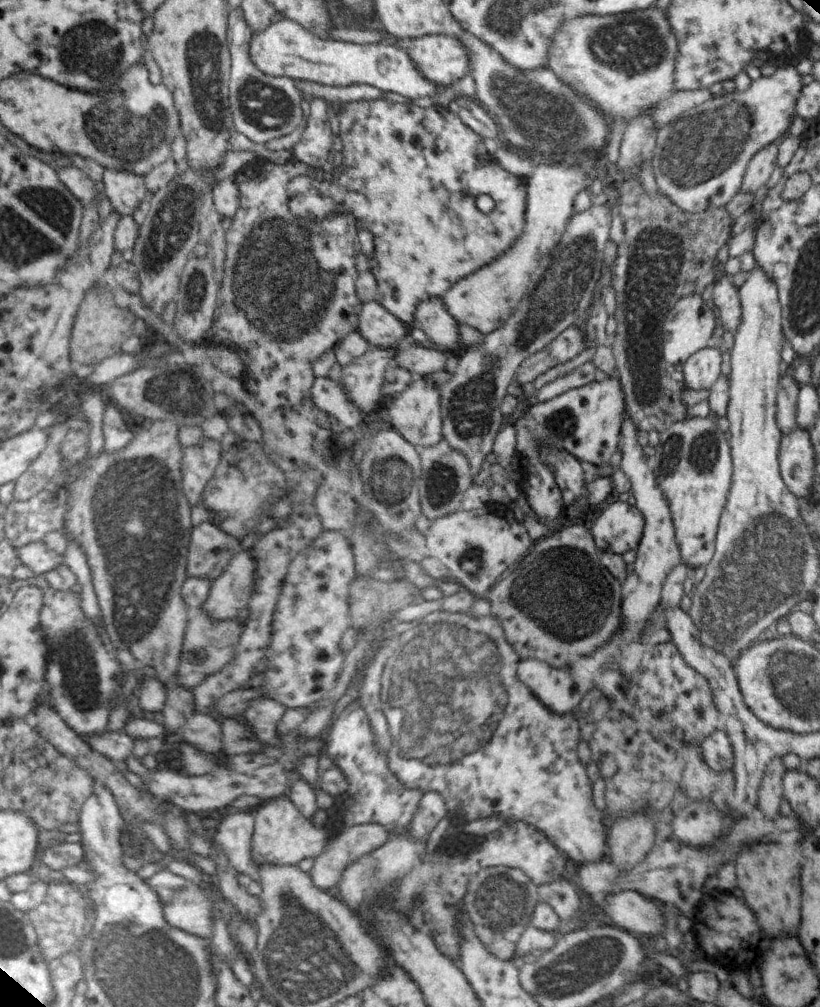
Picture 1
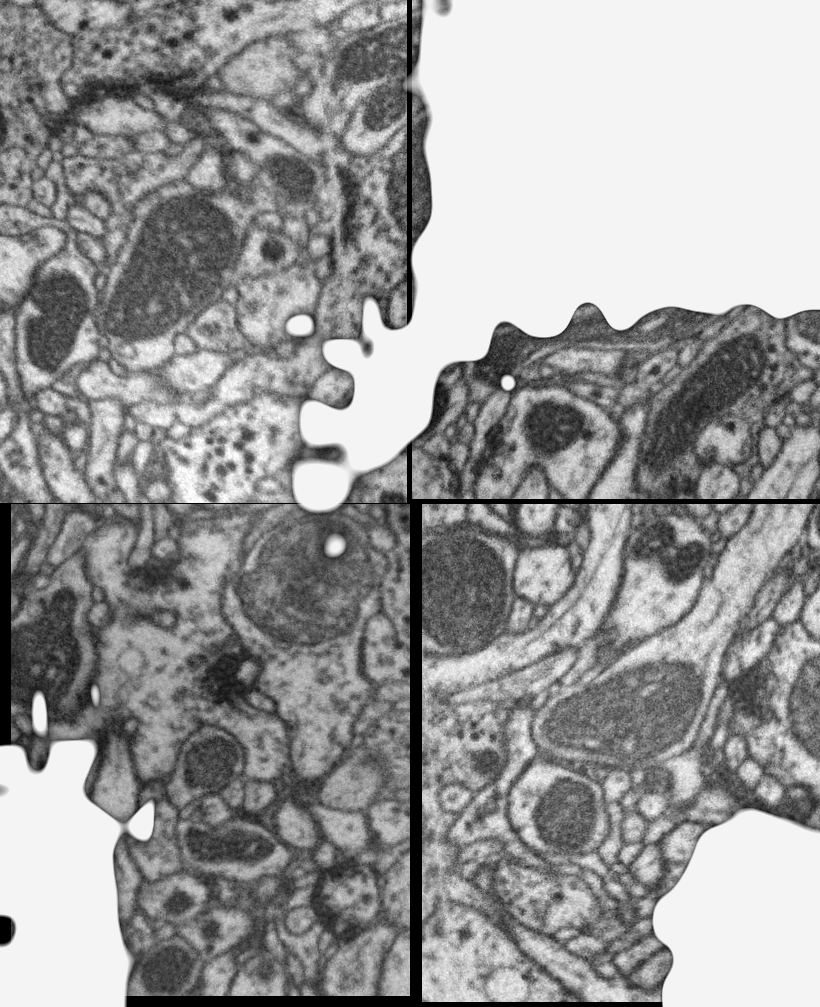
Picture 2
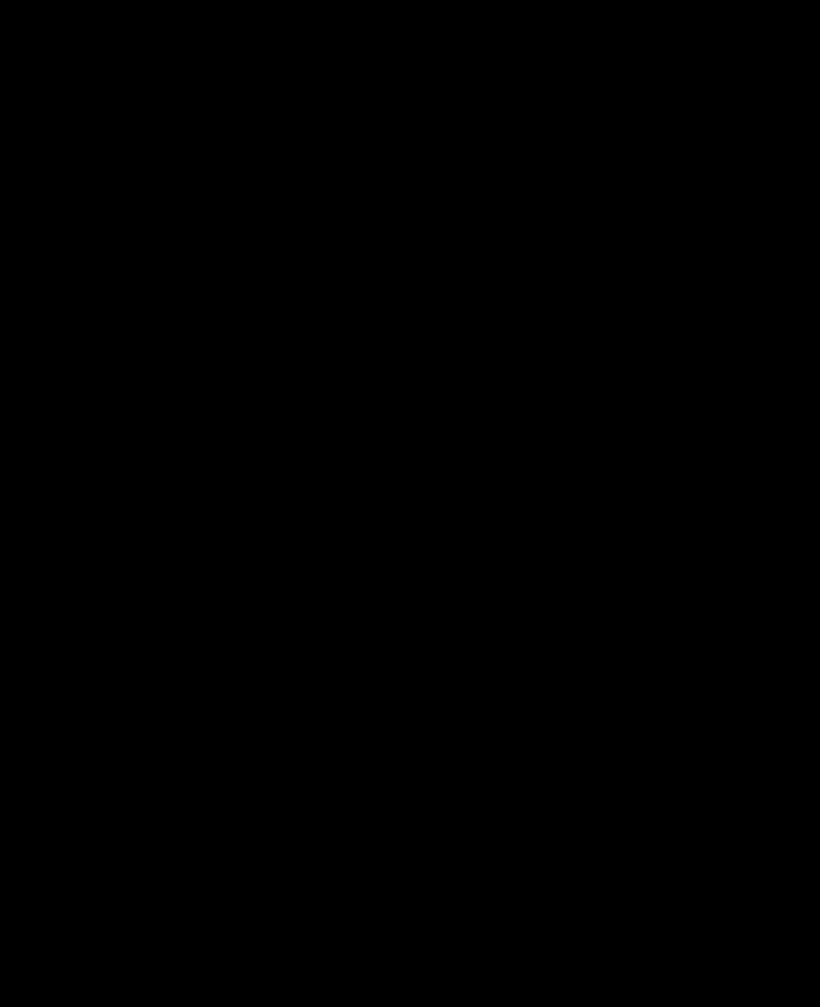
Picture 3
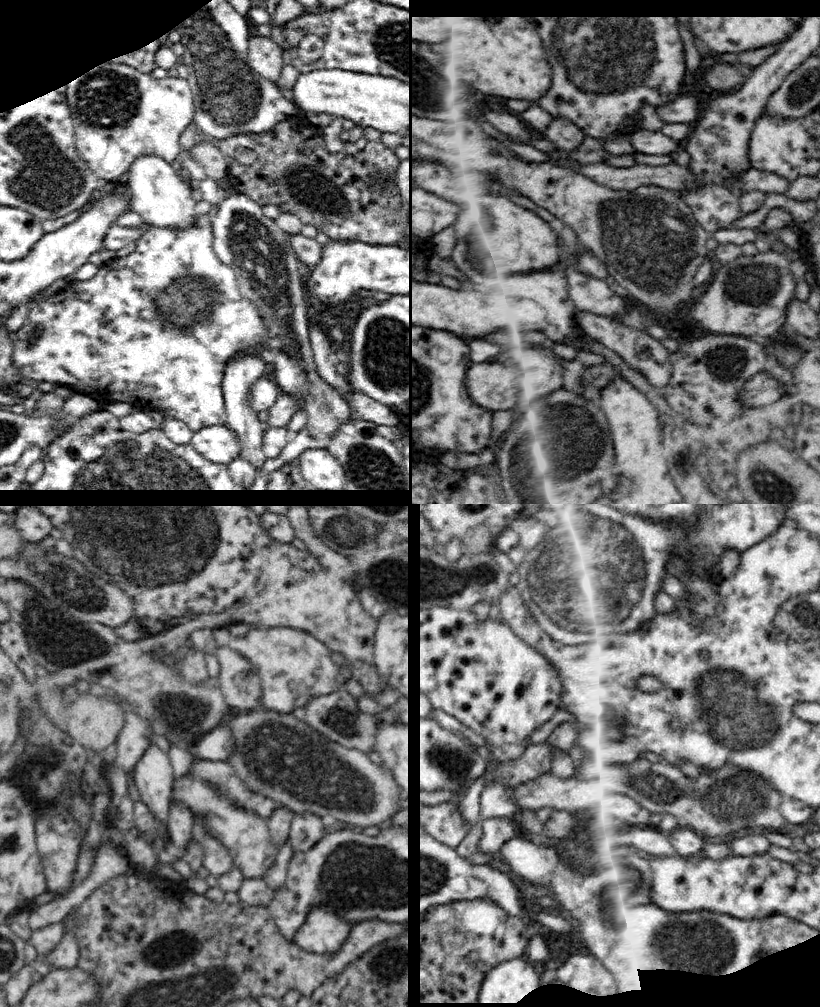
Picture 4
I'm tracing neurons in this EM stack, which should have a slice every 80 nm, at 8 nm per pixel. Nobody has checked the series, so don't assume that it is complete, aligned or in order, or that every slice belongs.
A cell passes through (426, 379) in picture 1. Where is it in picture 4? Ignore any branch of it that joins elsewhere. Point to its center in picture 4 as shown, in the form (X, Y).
(319, 470)

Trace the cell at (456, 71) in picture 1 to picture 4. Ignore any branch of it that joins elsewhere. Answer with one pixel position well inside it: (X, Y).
(9, 233)

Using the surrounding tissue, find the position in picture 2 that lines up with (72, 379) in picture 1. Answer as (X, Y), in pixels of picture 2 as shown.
(204, 89)

